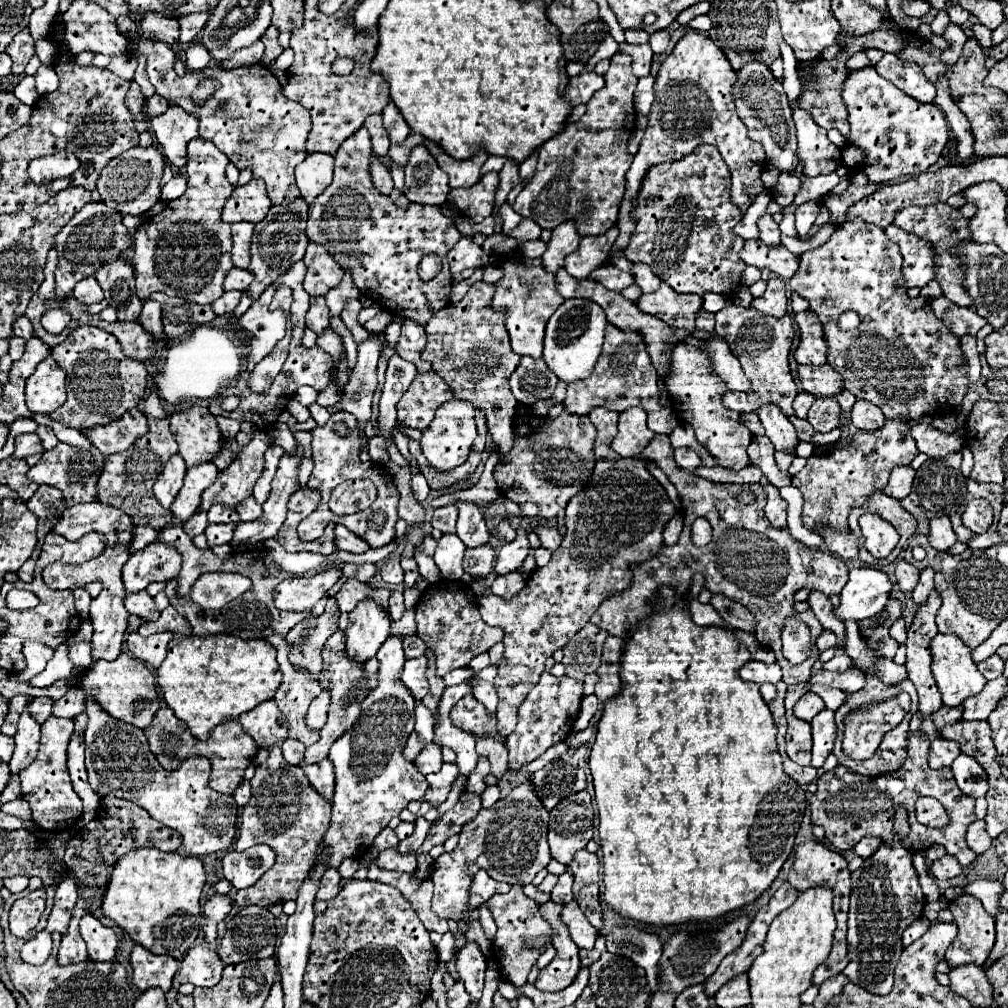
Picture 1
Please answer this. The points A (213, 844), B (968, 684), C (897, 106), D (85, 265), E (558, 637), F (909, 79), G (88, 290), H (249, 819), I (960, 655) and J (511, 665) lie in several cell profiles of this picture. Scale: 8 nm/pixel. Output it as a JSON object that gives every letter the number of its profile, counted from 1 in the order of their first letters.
{"A":1,"B":2,"C":3,"D":4,"E":5,"F":6,"G":7,"H":8,"I":2,"J":5}

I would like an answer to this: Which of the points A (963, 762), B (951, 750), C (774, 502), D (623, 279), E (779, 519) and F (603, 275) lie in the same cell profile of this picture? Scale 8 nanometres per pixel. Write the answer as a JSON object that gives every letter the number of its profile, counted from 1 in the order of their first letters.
{"A":1,"B":2,"C":3,"D":4,"E":3,"F":4}

